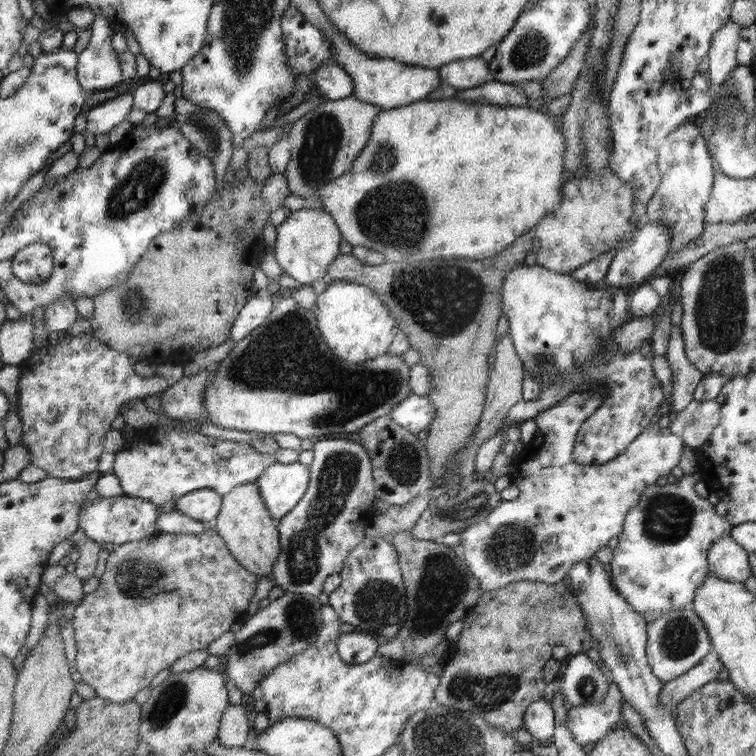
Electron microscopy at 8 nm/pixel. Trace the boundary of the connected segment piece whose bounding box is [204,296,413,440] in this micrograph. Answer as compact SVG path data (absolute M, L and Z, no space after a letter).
M291 296L282 297L263 324L236 343L227 358L217 363L204 392L204 407L208 421L222 428L264 432L266 435L294 434L301 439L316 440L342 432L358 432L368 422L388 416L400 402L413 394L410 380L411 367L402 355L390 353L360 364L339 359L319 332L315 310L304 308Z

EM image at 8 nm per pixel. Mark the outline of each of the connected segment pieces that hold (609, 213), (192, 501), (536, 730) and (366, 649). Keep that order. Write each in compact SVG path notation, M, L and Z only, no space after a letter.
M608 168L604 174L579 173L570 177L562 188L564 196L555 212L546 215L532 230L532 251L537 265L556 273L572 273L591 262L603 252L626 247L638 227L631 226L631 213L635 208L632 188Z
M210 489L196 490L176 500L176 510L205 523L213 523L222 506L223 496Z
M539 699L527 709L524 716L525 728L532 737L540 741L540 745L548 747L551 745L555 731L555 713L547 700Z
M356 630L343 633L339 638L339 654L348 664L364 664L376 656L378 637Z

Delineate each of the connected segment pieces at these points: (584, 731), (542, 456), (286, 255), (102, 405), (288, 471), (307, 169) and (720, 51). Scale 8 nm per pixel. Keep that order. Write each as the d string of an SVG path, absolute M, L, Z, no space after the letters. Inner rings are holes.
M611 683L601 702L573 706L567 713L567 724L574 739L582 746L599 743L623 720L623 695Z
M580 388L552 408L538 413L533 418L537 426L536 434L508 465L507 476L519 488L519 497L512 501L502 499L482 521L460 532L460 544L455 552L464 558L472 578L478 580L483 592L504 588L518 580L546 584L565 581L574 563L594 557L596 552L608 545L610 538L622 534L627 515L640 502L644 489L656 484L660 477L668 477L670 470L678 466L684 450L683 437L676 436L669 427L658 423L648 425L623 455L606 464L580 464L576 461L574 443L578 431L602 406L602 402L604 395L599 389Z
M314 208L293 211L283 224L276 227L276 233L278 235L276 243L273 244L273 252L284 273L298 280L303 286L318 280L329 283L332 281L332 278L328 277L327 269L341 254L338 246L343 234L330 213Z
M92 333L84 336L68 334L60 344L35 349L26 362L17 364L21 372L17 408L22 422L20 444L28 448L31 463L51 478L78 481L89 476L94 470L99 470L98 458L104 452L104 434L112 430L112 420L116 418L116 412L120 412L122 404L134 398L162 393L170 386L168 380L157 373L148 377L148 380L138 376L132 370L132 360L128 353L112 349L110 345L98 340Z
M276 461L268 466L256 485L272 517L284 519L292 512L306 494L310 476L308 466L300 461L294 464Z
M354 95L340 100L324 100L308 114L302 115L289 131L291 156L286 170L290 194L308 199L319 194L320 188L332 179L345 175L371 140L375 119L382 109L358 100Z
M728 20L719 32L716 32L712 40L711 50L708 52L709 68L705 75L709 84L720 84L726 82L731 72L738 66L736 61L736 50L741 40L741 29L744 26Z

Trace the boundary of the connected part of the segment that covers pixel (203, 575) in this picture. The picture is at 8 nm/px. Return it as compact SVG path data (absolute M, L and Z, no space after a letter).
M215 529L200 534L160 533L146 540L116 545L109 553L97 590L84 595L72 616L77 646L74 662L83 683L88 684L98 697L112 703L132 701L136 692L150 687L152 678L160 670L172 666L189 652L206 650L208 644L228 632L230 626L246 614L258 578L236 560Z

